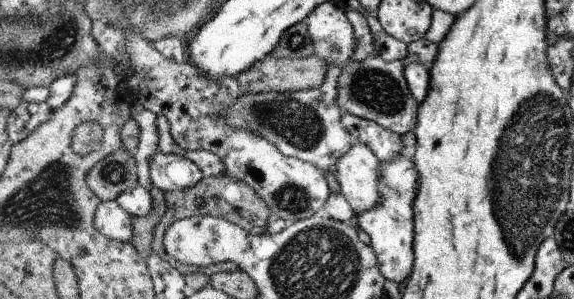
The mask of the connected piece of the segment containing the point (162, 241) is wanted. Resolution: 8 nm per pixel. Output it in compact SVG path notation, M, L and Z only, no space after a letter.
M227 173L219 175L219 177L204 177L203 180L197 184L197 187L183 191L171 191L166 193L168 205L161 220L157 226L155 241L153 242L154 253L164 256L168 253L166 247L166 235L169 229L173 227L174 223L179 220L193 218L193 211L197 211L195 215L217 215L223 217L235 225L239 225L241 229L251 234L265 233L267 223L273 218L267 203L259 197L249 185L243 181L233 179Z

